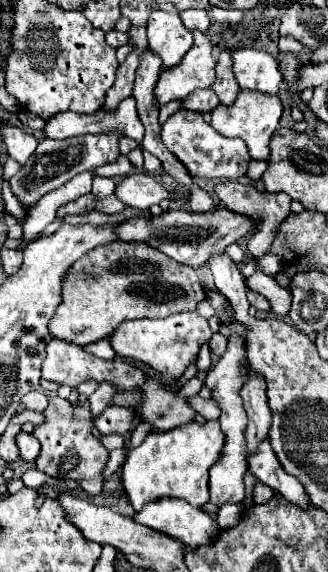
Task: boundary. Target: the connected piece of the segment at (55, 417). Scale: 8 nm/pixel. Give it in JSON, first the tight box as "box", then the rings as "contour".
{"box":[34,394,108,494],"contour":[[[80,394],[78,404],[62,400],[60,396],[50,396],[48,408],[44,410],[44,422],[34,428],[34,436],[42,444],[36,460],[36,468],[40,472],[54,478],[74,478],[88,494],[100,494],[102,468],[108,460],[108,450],[92,436],[92,412],[86,396]]]}

